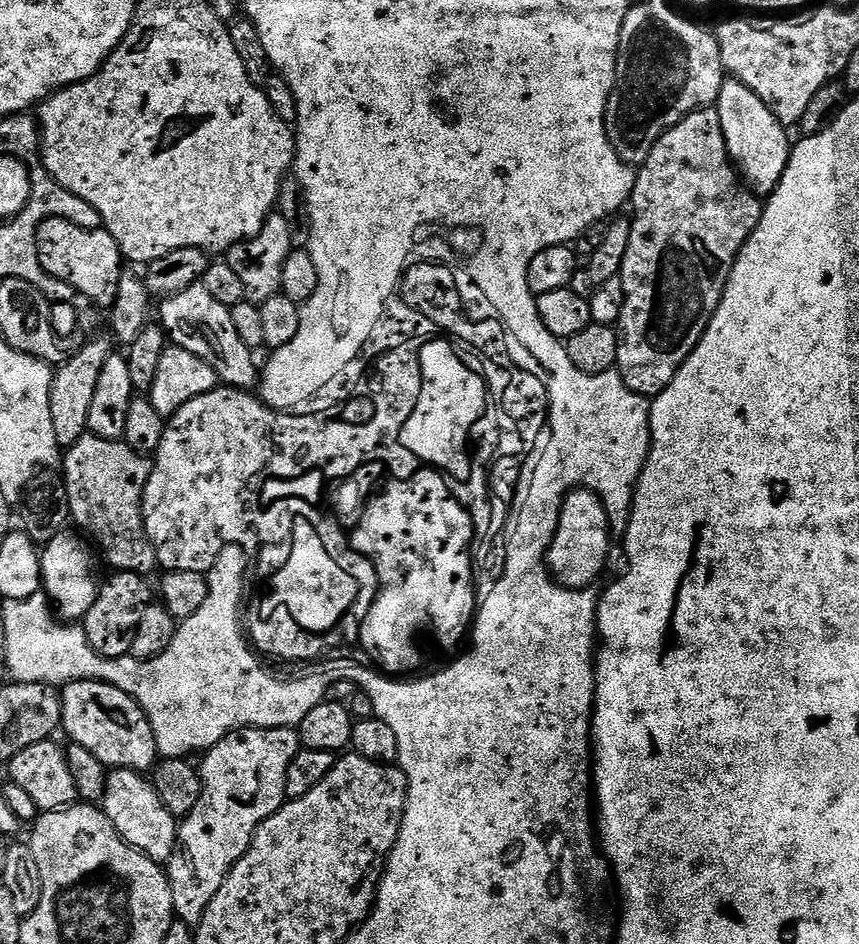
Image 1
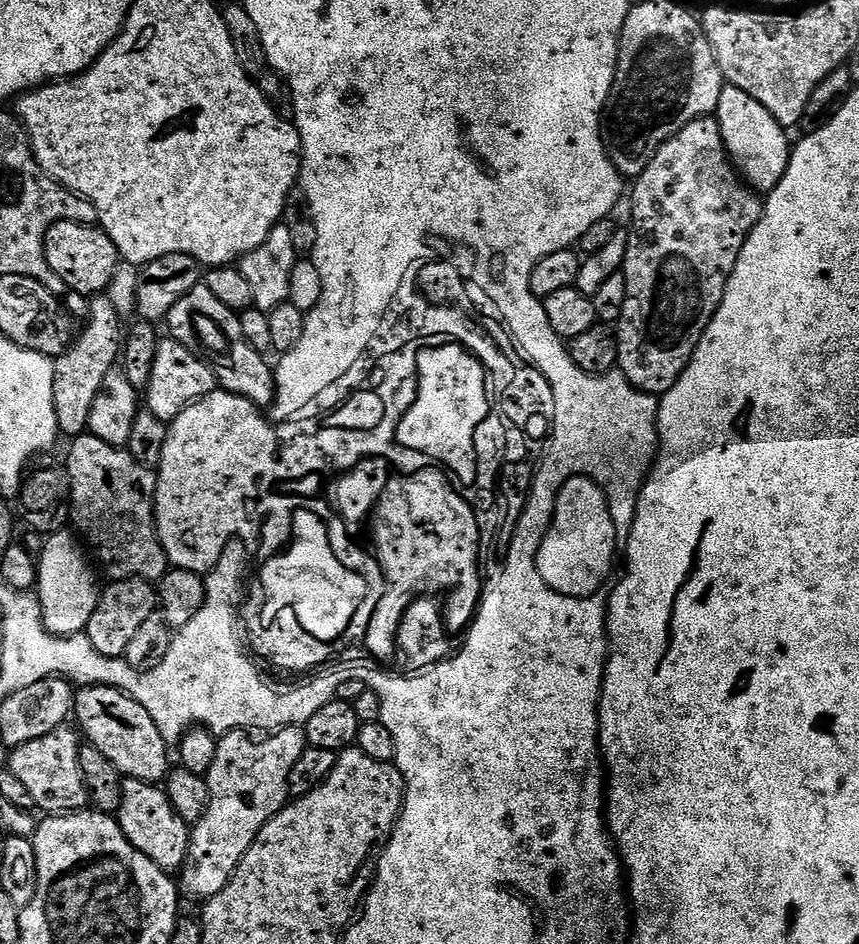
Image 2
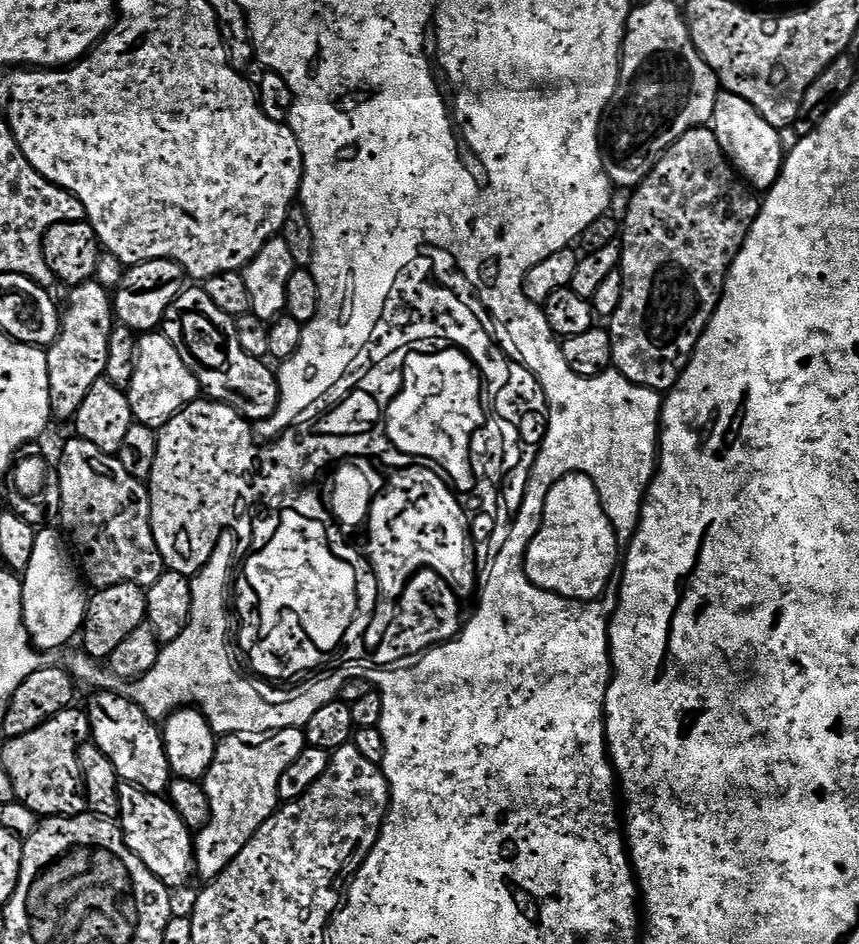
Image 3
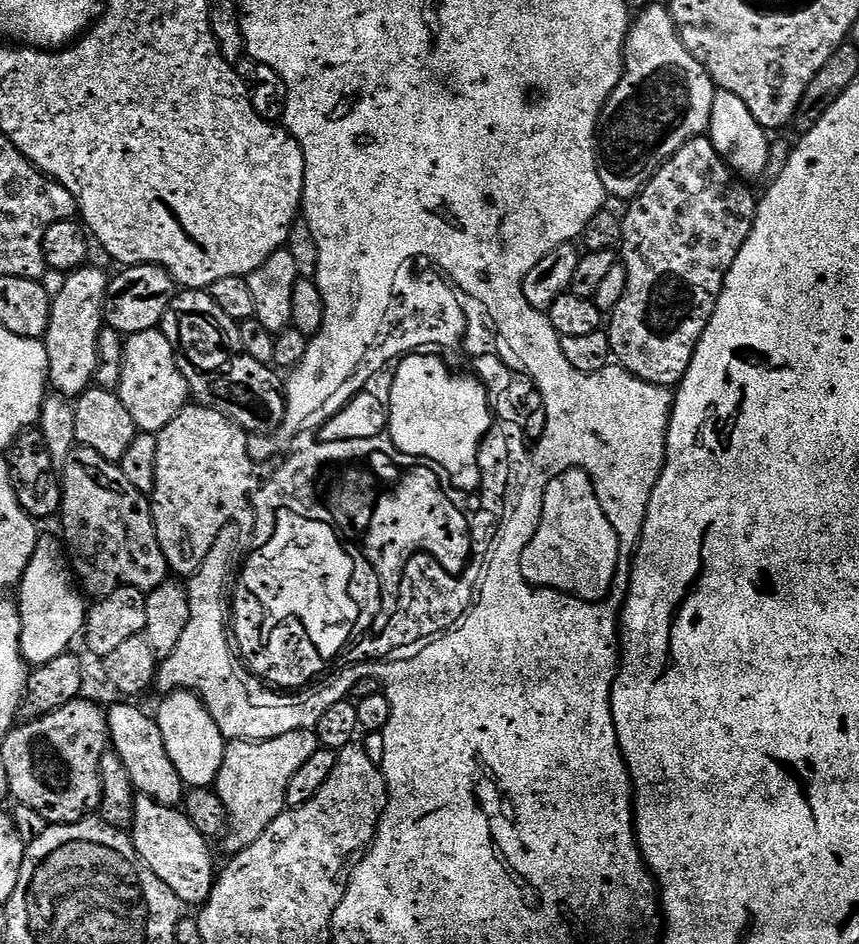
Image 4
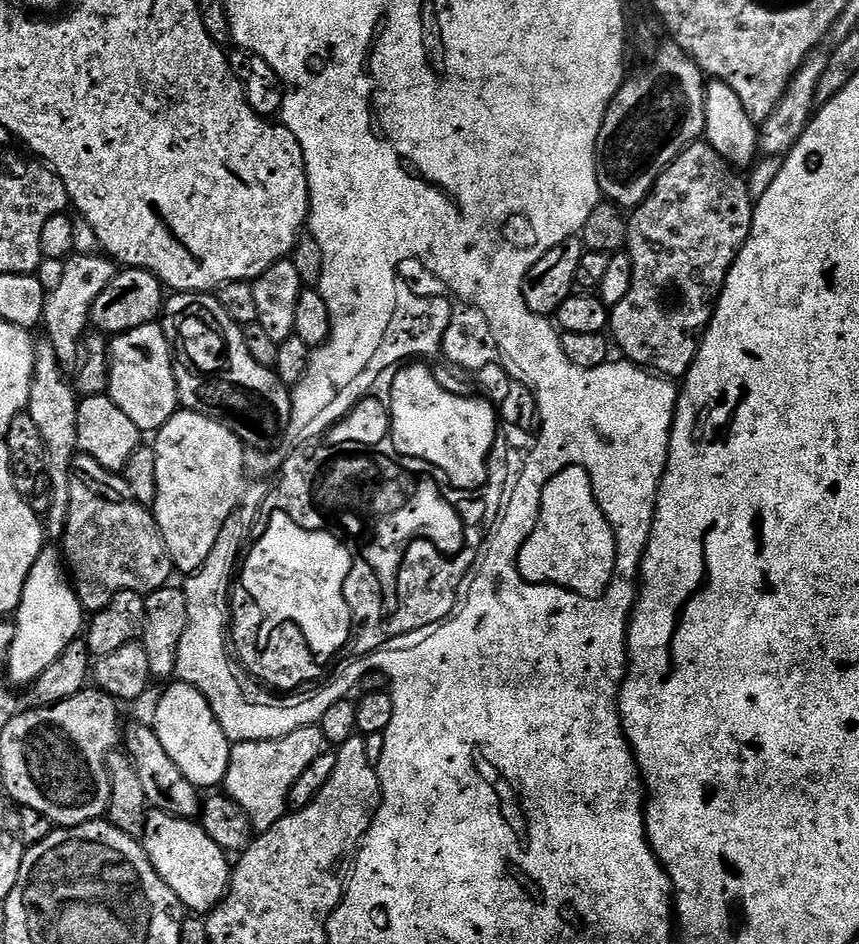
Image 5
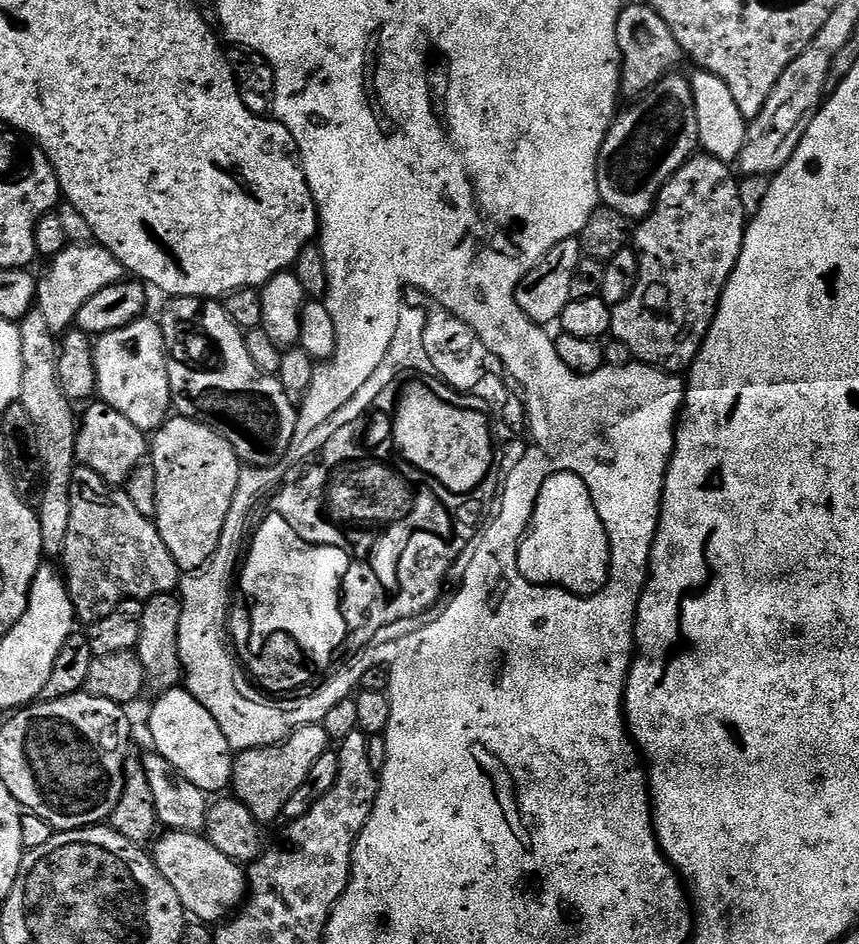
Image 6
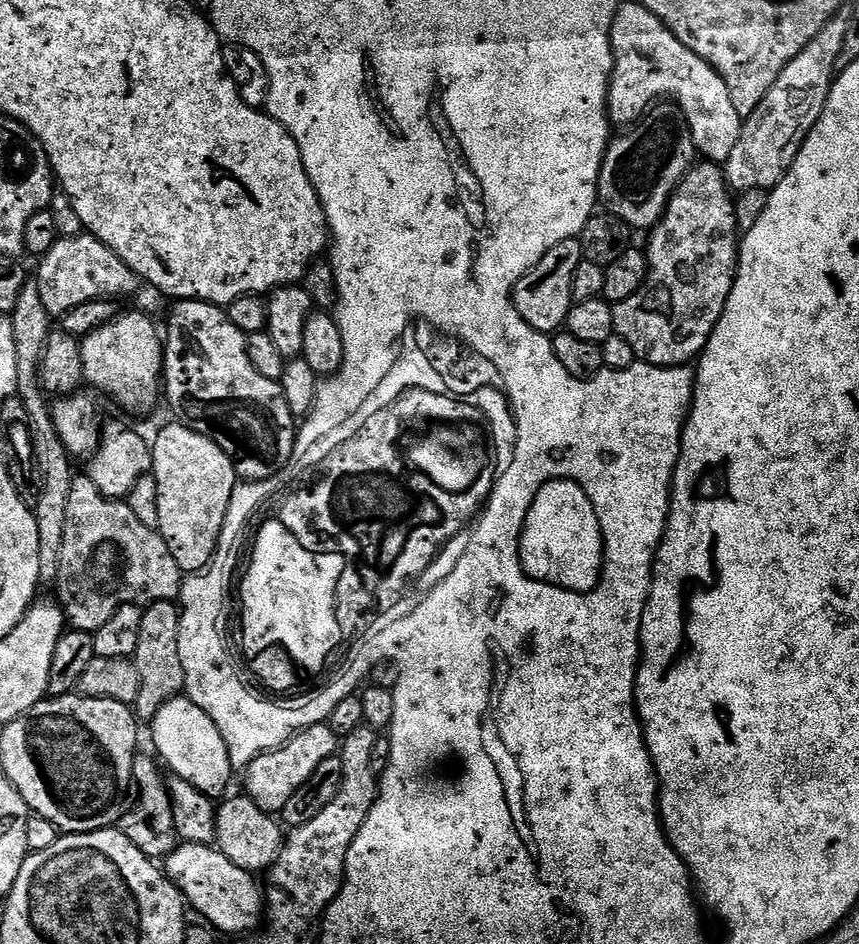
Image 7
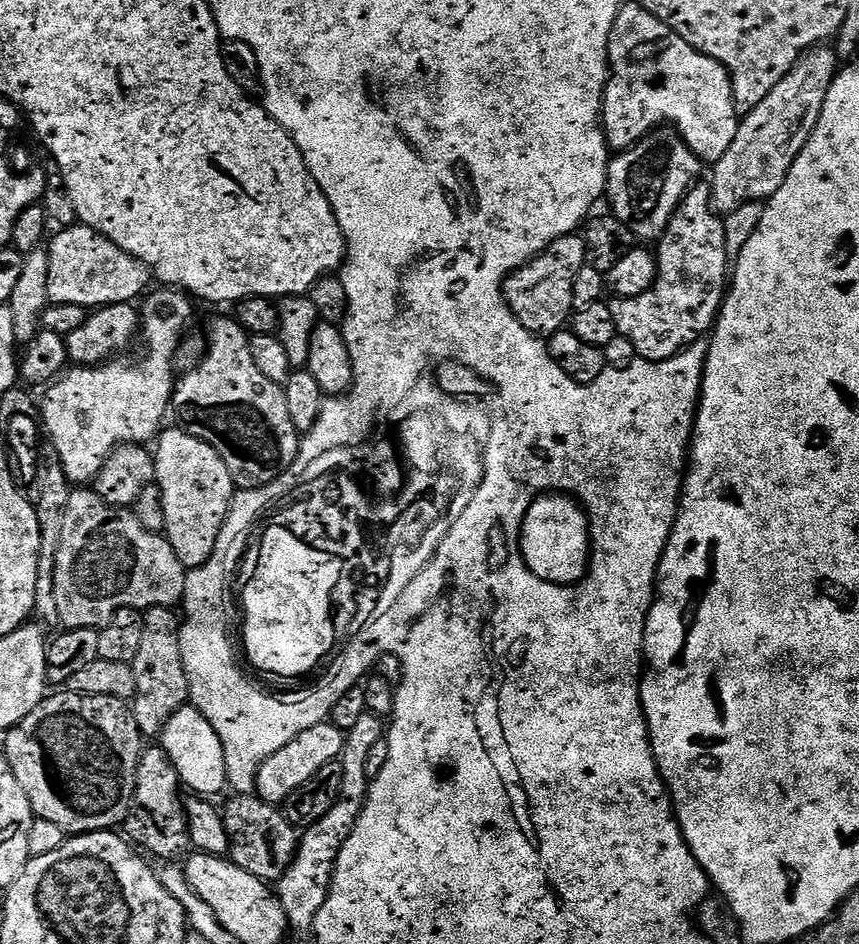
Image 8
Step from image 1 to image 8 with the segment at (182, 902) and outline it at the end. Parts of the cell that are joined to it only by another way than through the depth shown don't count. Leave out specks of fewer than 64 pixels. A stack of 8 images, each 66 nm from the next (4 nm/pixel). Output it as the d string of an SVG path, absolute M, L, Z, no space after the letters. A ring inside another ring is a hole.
M331 722L310 726L310 730L302 730L302 734L294 738L294 742L286 742L286 746L278 750L278 754L270 754L270 758L266 758L266 762L258 770L255 795L267 804L283 805L284 800L290 798L290 794L294 794L298 786L310 782L310 778L314 778L314 774L318 774L322 766L335 764L343 757L345 735L341 728Z

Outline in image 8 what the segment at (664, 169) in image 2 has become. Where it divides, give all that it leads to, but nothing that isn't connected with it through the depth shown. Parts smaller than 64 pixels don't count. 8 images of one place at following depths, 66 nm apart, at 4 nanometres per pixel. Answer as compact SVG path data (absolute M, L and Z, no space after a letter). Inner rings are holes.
M700 182L688 189L684 201L676 207L663 236L655 245L656 281L646 294L638 298L619 298L611 301L617 333L628 339L635 355L642 360L671 360L685 348L701 339L715 325L724 304L726 289L730 284L730 249L721 213L712 207L712 190L707 183Z

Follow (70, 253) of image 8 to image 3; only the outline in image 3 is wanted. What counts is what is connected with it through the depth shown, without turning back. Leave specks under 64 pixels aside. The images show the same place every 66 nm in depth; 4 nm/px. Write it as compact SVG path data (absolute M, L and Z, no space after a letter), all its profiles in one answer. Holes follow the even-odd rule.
M89 282L78 284L68 296L68 309L65 307L60 322L60 334L53 344L46 349L48 369L50 370L50 402L52 415L58 421L71 421L78 414L78 406L94 386L94 382L105 379L108 368L108 355L112 352L112 324L114 325L114 296L101 284Z

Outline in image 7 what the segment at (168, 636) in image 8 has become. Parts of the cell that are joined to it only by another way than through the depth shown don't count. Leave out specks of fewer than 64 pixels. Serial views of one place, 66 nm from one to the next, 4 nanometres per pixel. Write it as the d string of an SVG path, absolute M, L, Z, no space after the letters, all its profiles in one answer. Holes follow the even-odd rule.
M173 601L154 602L144 608L142 631L138 633L138 650L134 657L138 666L138 678L142 678L134 711L141 721L151 722L162 707L184 692L182 658L178 658L179 629L180 608Z

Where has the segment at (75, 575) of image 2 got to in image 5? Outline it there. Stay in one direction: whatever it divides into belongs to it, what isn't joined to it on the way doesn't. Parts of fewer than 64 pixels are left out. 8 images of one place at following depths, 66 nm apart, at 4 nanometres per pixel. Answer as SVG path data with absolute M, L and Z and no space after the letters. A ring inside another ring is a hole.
M46 546L38 554L26 578L22 602L15 610L14 620L12 644L8 647L7 679L13 685L31 686L44 673L46 666L58 662L60 655L76 641L86 624L84 607L76 596L59 547Z

